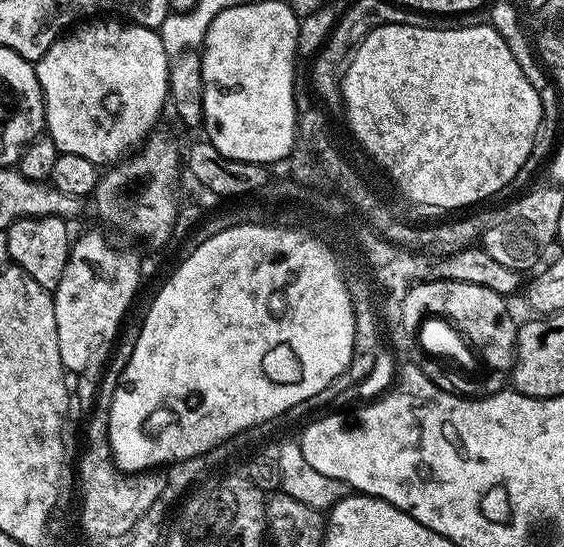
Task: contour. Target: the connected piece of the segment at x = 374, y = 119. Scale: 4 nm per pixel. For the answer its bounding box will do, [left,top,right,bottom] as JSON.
[340,24,544,210]

